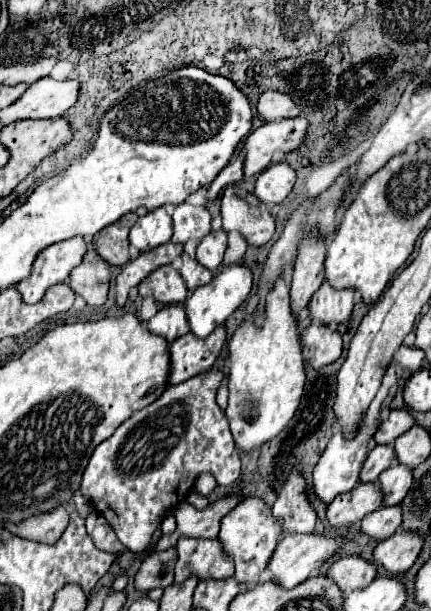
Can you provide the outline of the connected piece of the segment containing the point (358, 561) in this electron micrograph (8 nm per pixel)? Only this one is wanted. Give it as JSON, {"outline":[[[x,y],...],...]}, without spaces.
{"outline":[[[344,556],[340,560],[336,560],[330,570],[328,576],[344,590],[344,592],[352,592],[358,588],[364,588],[366,584],[370,584],[376,578],[378,566],[374,562],[368,562],[360,556]]]}

